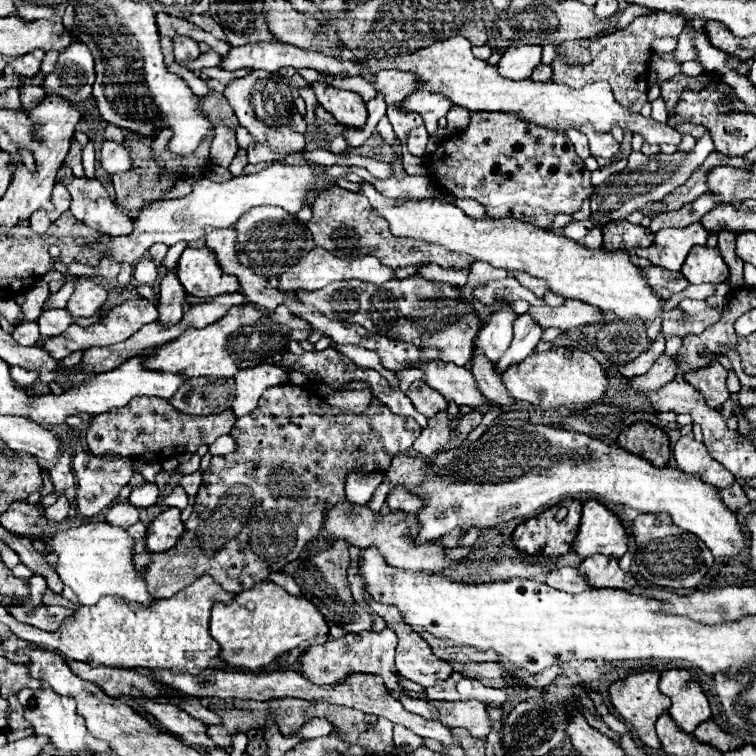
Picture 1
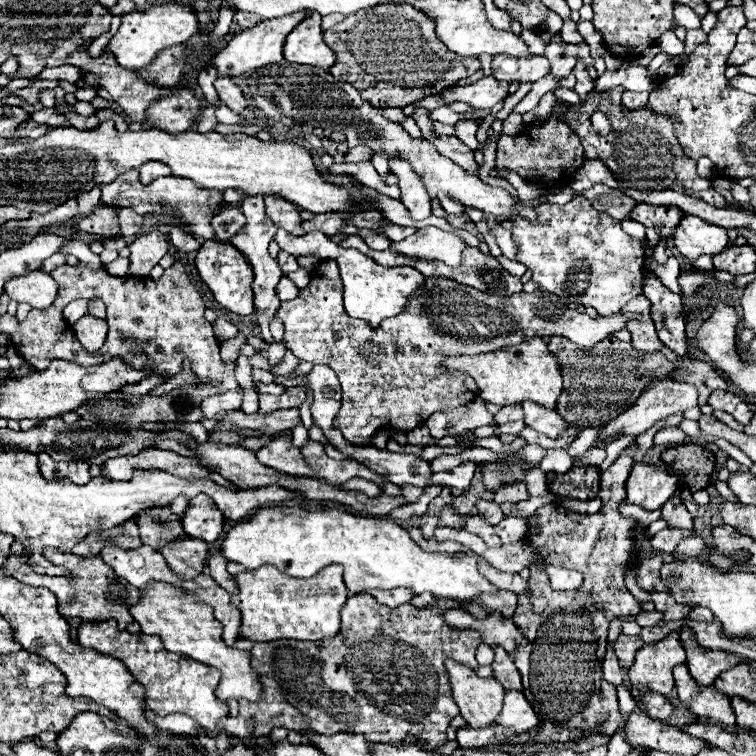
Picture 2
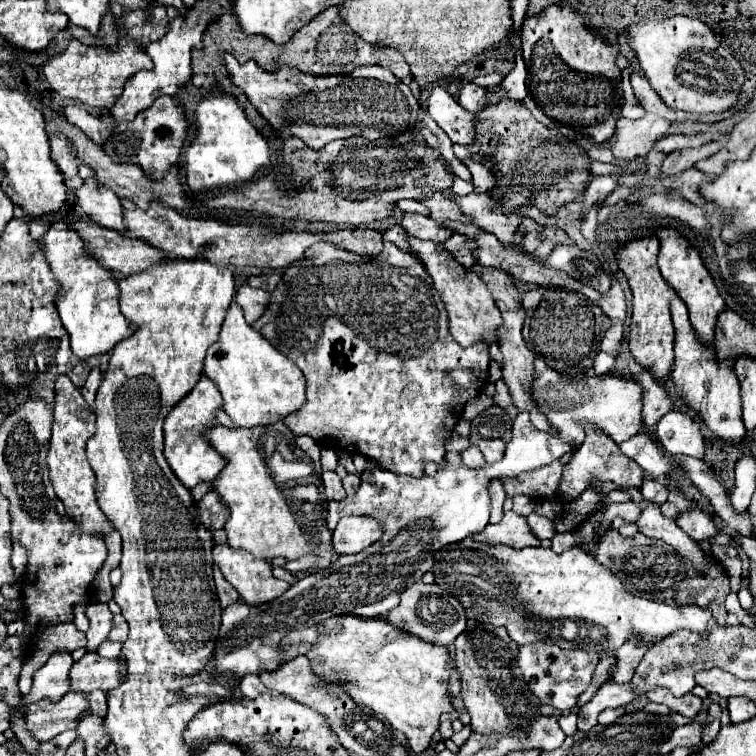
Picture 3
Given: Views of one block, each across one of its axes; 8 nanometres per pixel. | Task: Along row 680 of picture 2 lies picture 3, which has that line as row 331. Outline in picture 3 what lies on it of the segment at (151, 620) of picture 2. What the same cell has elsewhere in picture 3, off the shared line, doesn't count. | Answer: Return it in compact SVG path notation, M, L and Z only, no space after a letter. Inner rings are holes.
M236 302L226 312L220 338L210 346L204 374L218 386L224 398L224 412L240 428L274 424L306 404L306 380L300 368L246 324L242 308Z

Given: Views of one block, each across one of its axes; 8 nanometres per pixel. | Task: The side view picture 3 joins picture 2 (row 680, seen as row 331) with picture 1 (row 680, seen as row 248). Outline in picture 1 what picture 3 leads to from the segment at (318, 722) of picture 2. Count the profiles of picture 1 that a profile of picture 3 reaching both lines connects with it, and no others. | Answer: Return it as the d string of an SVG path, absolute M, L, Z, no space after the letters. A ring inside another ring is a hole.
M384 628L382 632L374 632L374 630L352 632L338 640L330 640L324 644L310 644L300 654L300 666L302 666L300 672L306 676L306 680L310 680L312 684L318 684L318 686L342 682L350 674L358 674L358 672L378 674L378 676L382 676L382 680L390 692L400 692L402 690L400 676L394 666L396 644L398 644L396 632L392 632L390 628Z

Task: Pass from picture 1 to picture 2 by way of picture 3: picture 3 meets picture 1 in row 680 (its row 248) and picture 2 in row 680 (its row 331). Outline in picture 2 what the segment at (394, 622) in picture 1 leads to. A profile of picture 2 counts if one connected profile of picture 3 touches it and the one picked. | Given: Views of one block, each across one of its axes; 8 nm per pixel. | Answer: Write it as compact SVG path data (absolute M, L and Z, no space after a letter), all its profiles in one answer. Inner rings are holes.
M448 658L444 666L450 676L454 702L458 704L464 720L476 728L494 722L502 710L502 684L494 678L476 676L474 670L458 664L452 658Z

